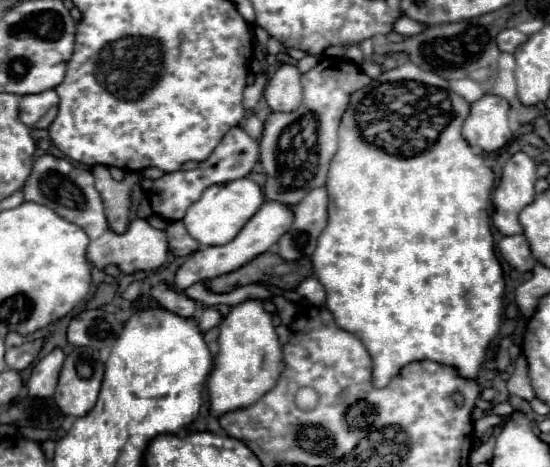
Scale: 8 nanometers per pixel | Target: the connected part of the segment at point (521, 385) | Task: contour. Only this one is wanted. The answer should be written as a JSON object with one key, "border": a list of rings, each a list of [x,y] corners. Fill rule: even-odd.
{"border":[[[520,357],[514,365],[516,365],[514,373],[508,379],[508,391],[510,391],[510,395],[516,395],[516,397],[526,399],[526,401],[534,399],[534,393],[532,393],[532,387],[530,387],[530,379],[528,379],[526,359]]]}

